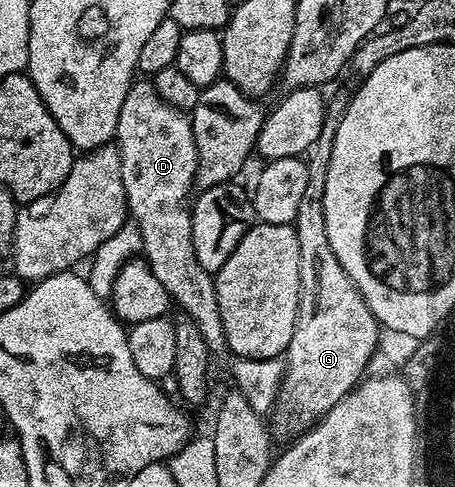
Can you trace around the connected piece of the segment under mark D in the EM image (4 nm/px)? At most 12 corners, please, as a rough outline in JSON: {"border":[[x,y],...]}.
{"border":[[135,80],[120,107],[141,256],[210,354],[226,336],[188,202],[189,116]]}

